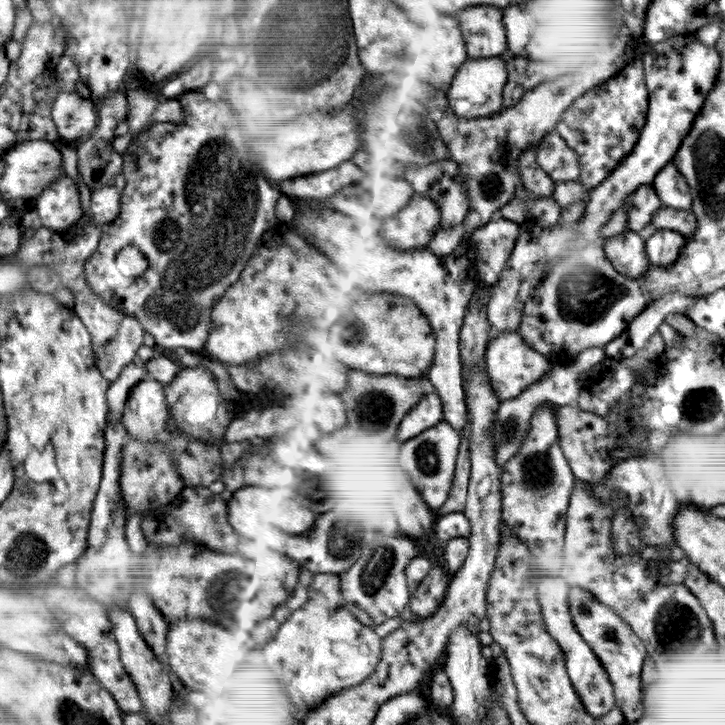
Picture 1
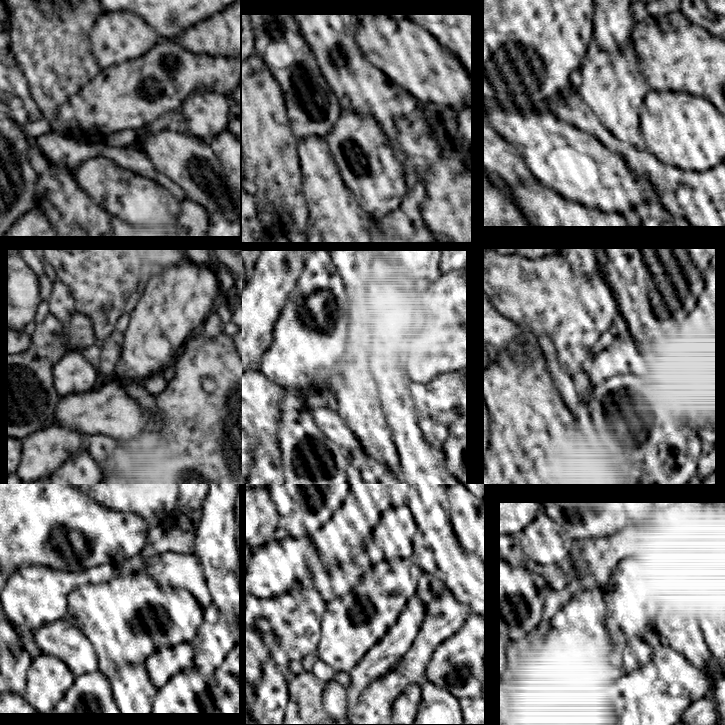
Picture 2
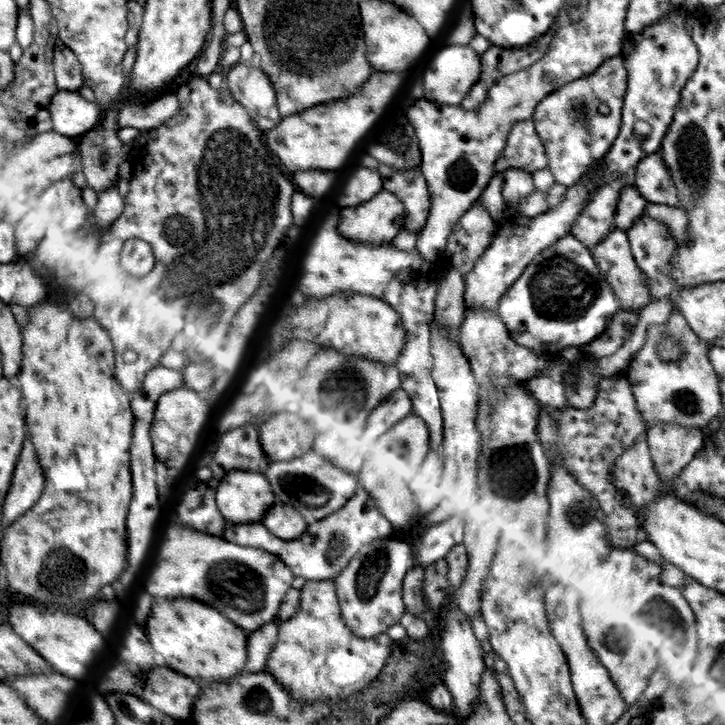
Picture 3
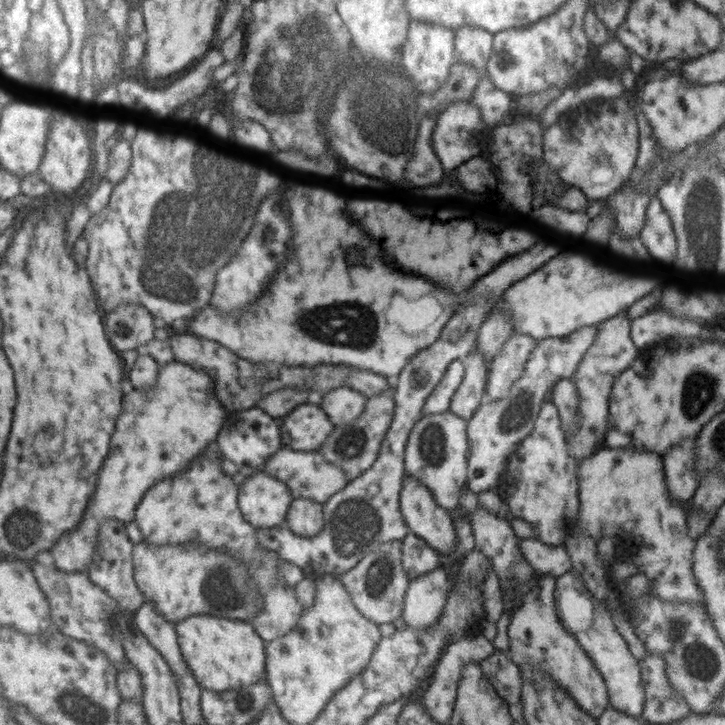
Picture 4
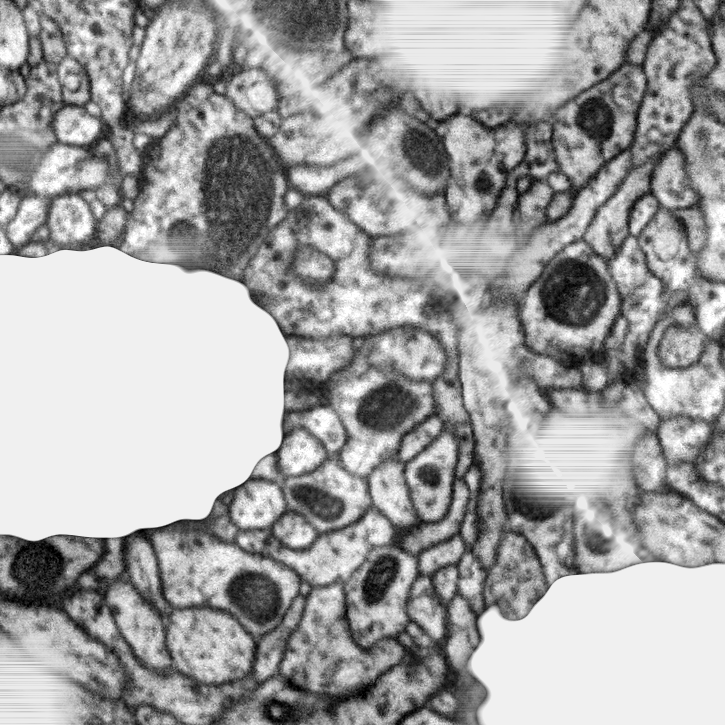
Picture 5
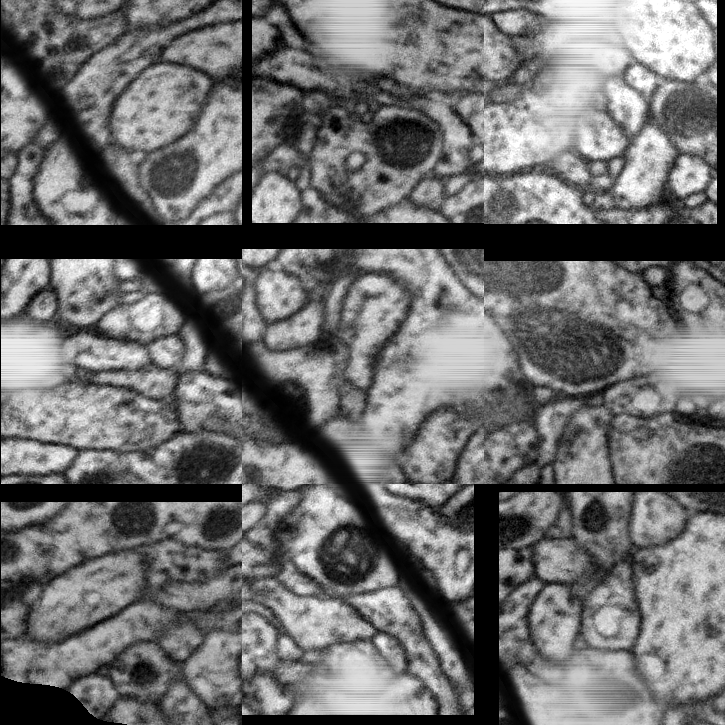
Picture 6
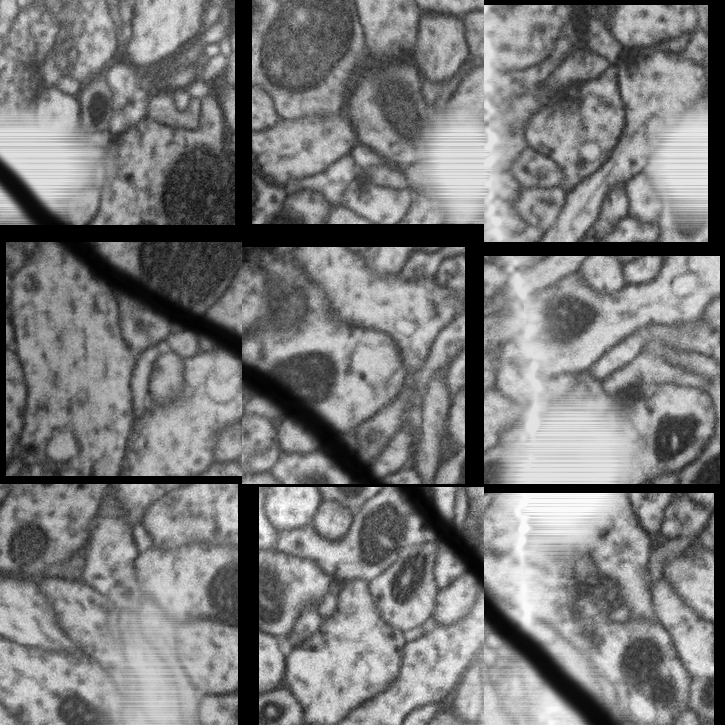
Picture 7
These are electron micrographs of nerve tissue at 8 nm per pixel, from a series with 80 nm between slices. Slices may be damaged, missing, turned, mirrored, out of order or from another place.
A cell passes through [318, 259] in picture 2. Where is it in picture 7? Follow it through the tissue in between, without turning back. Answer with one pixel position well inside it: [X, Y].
[567, 328]

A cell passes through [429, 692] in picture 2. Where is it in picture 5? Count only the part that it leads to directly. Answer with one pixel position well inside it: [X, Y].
[722, 310]

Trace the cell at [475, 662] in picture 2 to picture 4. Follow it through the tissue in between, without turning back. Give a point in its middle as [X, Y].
[656, 233]

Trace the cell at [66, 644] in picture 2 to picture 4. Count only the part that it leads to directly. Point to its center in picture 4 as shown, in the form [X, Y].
[344, 406]

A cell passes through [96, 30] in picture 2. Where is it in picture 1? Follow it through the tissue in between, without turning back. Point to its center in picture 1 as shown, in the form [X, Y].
[387, 43]

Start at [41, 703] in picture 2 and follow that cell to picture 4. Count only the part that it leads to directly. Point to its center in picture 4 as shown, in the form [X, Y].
[306, 428]

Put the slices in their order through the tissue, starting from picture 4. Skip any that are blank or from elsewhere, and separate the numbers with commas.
4, 7, 1, 3, 5, 6, 2

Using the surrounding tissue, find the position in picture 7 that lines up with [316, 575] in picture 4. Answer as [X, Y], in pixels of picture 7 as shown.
[344, 583]

